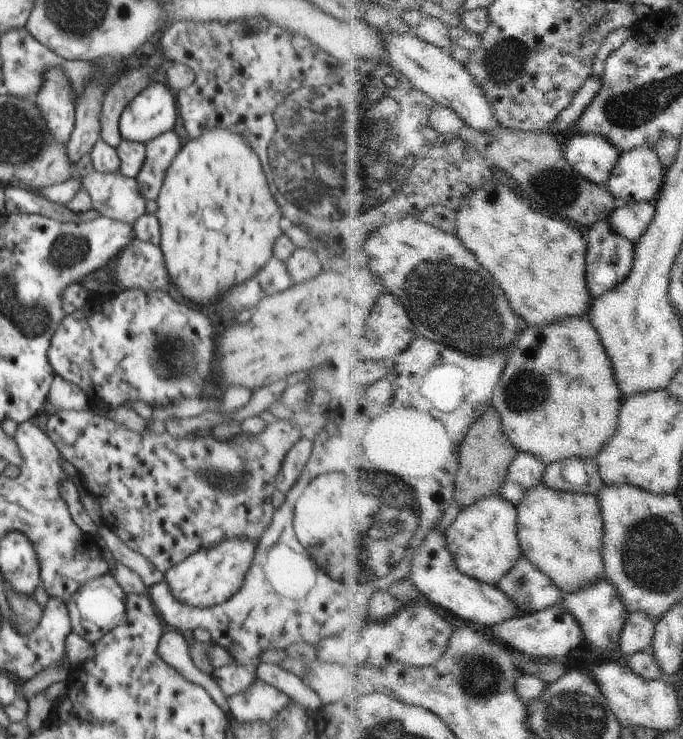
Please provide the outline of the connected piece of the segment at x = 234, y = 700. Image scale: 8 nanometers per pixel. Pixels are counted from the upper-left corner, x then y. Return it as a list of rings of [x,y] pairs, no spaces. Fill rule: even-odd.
[[[258,679],[244,693],[228,698],[232,723],[264,721],[270,723],[290,704],[291,698],[278,689],[268,688]]]

